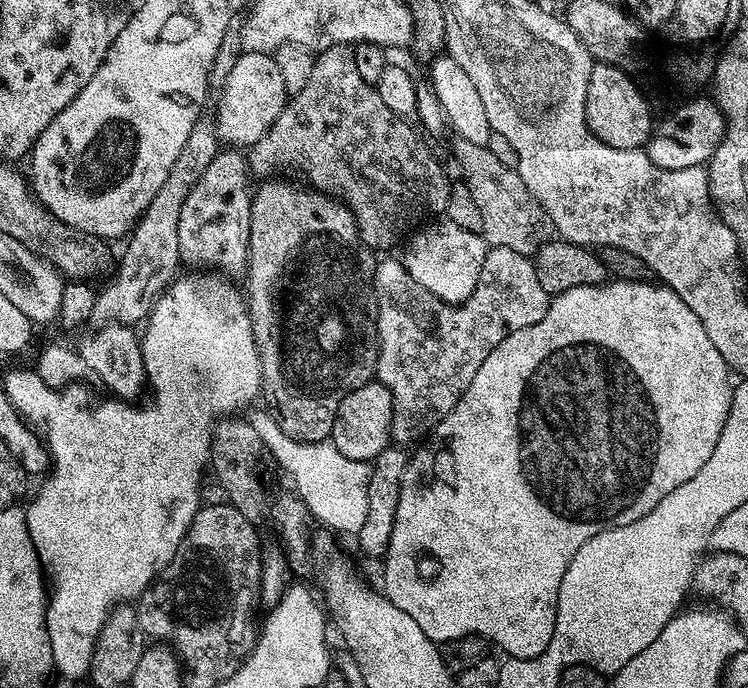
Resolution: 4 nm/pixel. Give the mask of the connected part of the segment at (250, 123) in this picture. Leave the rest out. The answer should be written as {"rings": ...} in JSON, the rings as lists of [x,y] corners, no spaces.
{"rings":[[[241,51],[234,70],[224,79],[222,91],[224,101],[220,104],[216,134],[228,146],[251,146],[265,128],[275,122],[286,103],[282,74],[278,74],[275,59],[266,52]]]}

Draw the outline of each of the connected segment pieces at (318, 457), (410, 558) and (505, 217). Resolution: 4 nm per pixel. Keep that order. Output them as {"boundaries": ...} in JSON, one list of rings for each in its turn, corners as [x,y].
{"boundaries":[[[[265,412],[251,417],[250,422],[267,453],[269,450],[273,458],[292,475],[292,480],[296,483],[295,495],[303,500],[315,519],[317,516],[326,527],[333,528],[328,529],[333,533],[359,533],[362,522],[366,522],[368,509],[369,465],[363,460],[346,458],[346,454],[342,454],[342,450],[338,450],[330,442],[301,444],[300,441],[287,436],[275,419]]],[[[612,278],[594,286],[574,286],[574,290],[551,297],[542,319],[522,330],[509,332],[497,348],[490,350],[482,366],[478,366],[474,382],[470,382],[462,398],[458,398],[454,410],[438,422],[430,438],[415,449],[417,452],[411,453],[402,478],[390,546],[388,553],[382,557],[383,595],[398,606],[398,610],[406,610],[406,614],[422,626],[422,634],[431,640],[443,642],[477,635],[484,637],[489,645],[496,647],[497,644],[505,652],[503,655],[513,660],[533,660],[541,656],[546,646],[550,646],[550,638],[554,638],[562,578],[582,542],[607,528],[638,522],[638,518],[650,514],[650,510],[654,510],[654,506],[658,506],[670,490],[678,490],[682,482],[690,482],[690,478],[706,466],[706,458],[714,454],[722,426],[728,421],[728,407],[732,404],[728,376],[728,363],[718,350],[714,350],[714,342],[710,342],[702,322],[698,322],[698,314],[694,314],[694,310],[690,310],[690,306],[686,306],[672,288],[665,288],[659,282]]],[[[453,139],[452,152],[456,155],[456,164],[460,167],[462,182],[470,190],[470,195],[474,198],[474,203],[478,205],[478,211],[482,214],[482,233],[489,245],[494,248],[505,248],[506,250],[514,250],[518,254],[532,258],[535,257],[536,251],[544,245],[547,240],[553,239],[557,235],[557,230],[552,224],[552,220],[546,214],[546,210],[540,203],[530,194],[530,190],[526,190],[526,182],[522,182],[519,172],[511,163],[503,164],[494,153],[491,147],[474,146],[474,142],[466,142],[465,140]]]]}

